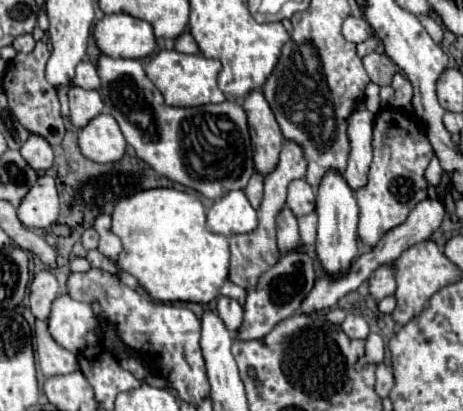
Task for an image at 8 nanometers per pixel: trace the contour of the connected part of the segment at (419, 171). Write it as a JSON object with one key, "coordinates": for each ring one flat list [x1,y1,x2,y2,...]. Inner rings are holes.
{"coordinates":[[382,109,376,115,374,125,374,161,368,173,368,185,356,191,356,201,360,209,358,237,364,245,374,247,382,235,400,223,404,223,408,211,428,197,424,169,432,159,432,145,426,139,422,127,408,117,408,113,398,109]]}

